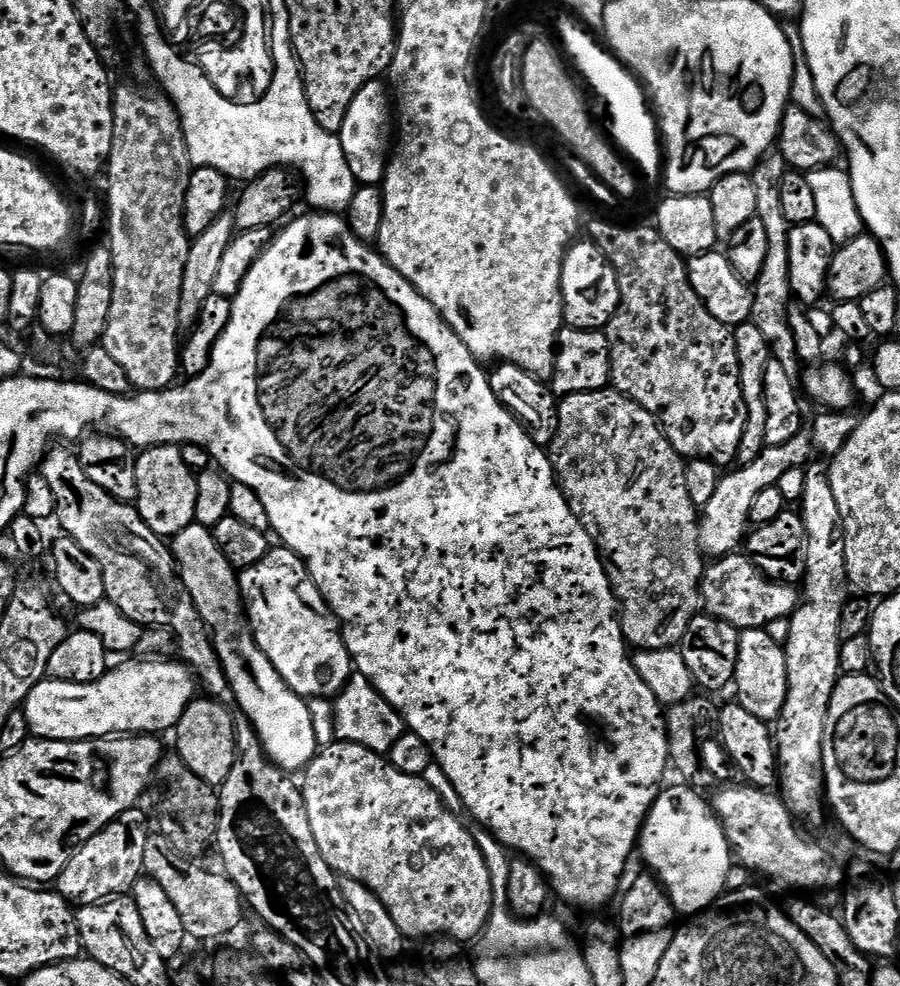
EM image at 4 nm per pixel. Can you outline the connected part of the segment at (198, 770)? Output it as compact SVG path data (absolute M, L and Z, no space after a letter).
M193 698L188 703L186 710L182 714L182 718L176 723L174 735L176 735L175 755L182 758L182 762L186 762L186 766L190 766L190 770L194 770L194 774L198 774L198 778L202 778L202 782L219 786L226 782L226 778L230 778L230 770L234 770L234 762L236 761L236 721L237 717L232 716L233 709L227 704L221 704L219 700L211 698Z

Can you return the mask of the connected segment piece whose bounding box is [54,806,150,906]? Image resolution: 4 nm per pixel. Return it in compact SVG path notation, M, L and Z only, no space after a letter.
M143 807L127 808L114 822L106 825L94 838L77 848L66 870L55 881L55 891L76 906L100 904L118 896L131 893L141 876L145 875L146 842L150 835L144 821Z

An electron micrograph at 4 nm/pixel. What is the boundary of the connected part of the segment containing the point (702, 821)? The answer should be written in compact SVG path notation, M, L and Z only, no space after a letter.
M665 787L657 795L640 832L638 852L644 855L647 871L658 877L677 913L695 918L707 913L724 895L734 853L711 803L705 797L703 800L695 787L684 787L688 788Z

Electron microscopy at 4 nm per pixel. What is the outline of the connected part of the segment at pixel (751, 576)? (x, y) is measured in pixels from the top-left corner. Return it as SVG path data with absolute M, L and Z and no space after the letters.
M729 554L719 557L715 562L709 563L704 569L704 578L700 581L700 599L705 613L714 618L722 618L722 622L730 622L735 628L763 628L770 624L787 621L800 604L801 593L793 585L782 584L778 580L772 580L769 576L763 576L751 559L744 554Z

